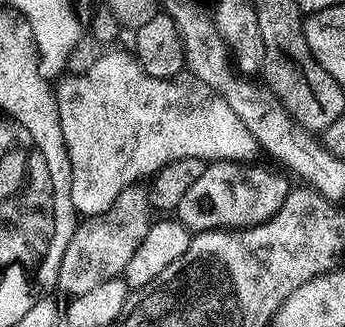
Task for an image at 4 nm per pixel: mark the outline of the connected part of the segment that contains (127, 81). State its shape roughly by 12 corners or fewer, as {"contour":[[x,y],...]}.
{"contour":[[110,49],[55,89],[83,217],[259,145],[195,78]]}

